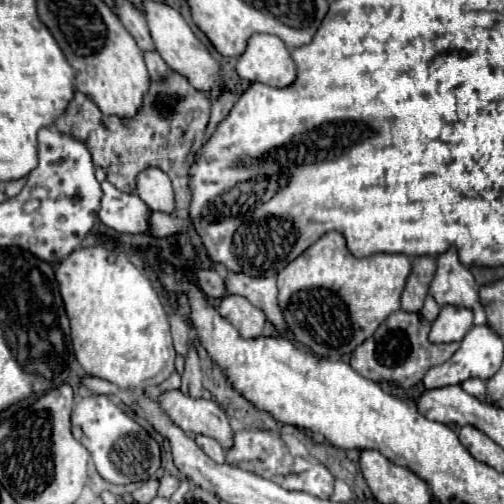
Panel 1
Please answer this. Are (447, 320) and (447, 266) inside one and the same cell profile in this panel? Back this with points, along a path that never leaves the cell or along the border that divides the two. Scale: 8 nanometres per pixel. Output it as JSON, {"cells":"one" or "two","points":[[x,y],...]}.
{"cells":"two","points":[[440,307],[451,305],[458,306],[461,308],[468,308],[469,310],[472,310],[474,314],[474,325]]}

